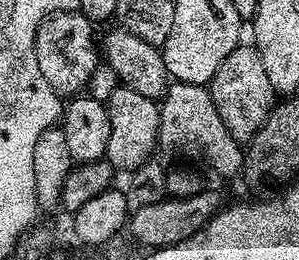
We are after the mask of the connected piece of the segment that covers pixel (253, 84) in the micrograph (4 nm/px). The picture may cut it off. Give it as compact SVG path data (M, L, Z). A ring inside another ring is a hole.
M249 42L238 44L227 58L223 58L223 66L215 70L207 87L219 118L223 118L223 126L227 126L234 139L240 142L248 142L260 130L275 103L275 93L267 78L263 58L259 58L256 47Z

